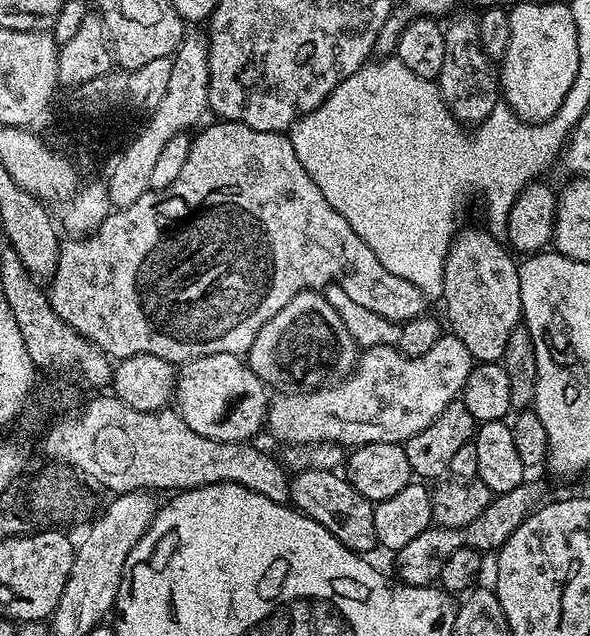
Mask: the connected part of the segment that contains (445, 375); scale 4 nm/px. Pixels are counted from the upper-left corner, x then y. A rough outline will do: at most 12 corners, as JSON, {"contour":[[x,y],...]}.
{"contour":[[451,333],[365,347],[333,387],[273,394],[287,445],[403,445],[473,366]]}

